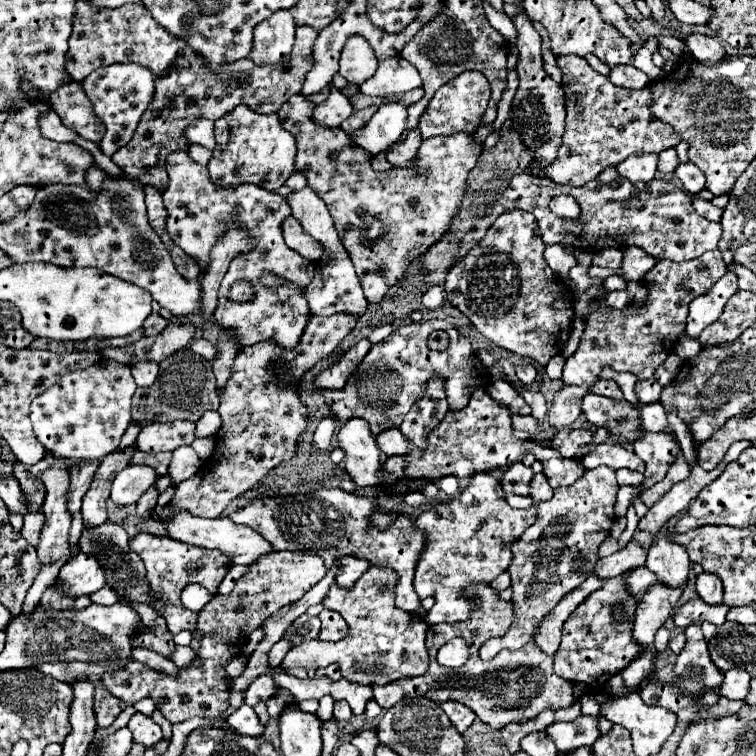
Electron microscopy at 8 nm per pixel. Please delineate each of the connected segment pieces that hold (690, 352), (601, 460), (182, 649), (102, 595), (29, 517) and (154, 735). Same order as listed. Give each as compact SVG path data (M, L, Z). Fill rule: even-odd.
M681 334L679 340L677 340L677 346L675 346L675 354L681 358L681 360L689 360L691 356L695 356L697 352L701 352L701 344L697 338L691 338L687 334Z
M599 444L591 454L583 458L585 468L597 468L597 466L609 466L613 470L629 468L635 472L645 472L645 462L633 452L617 444Z
M175 646L173 654L169 656L177 668L187 668L189 666L189 660L195 660L193 656L193 650L189 646Z
M108 585L103 586L101 590L97 590L95 594L89 594L89 598L91 598L91 602L99 602L99 604L113 604L113 602L117 602L117 594Z
M25 514L25 524L21 528L21 536L31 544L31 546L37 546L39 542L39 534L41 534L41 528L43 528L43 520L45 516L39 514Z
M137 712L137 714L129 720L127 728L133 732L133 740L139 742L139 744L143 744L143 746L147 746L147 748L149 748L149 746L155 746L155 744L163 738L161 726L157 726L149 716L145 716L145 714L141 714L141 712Z

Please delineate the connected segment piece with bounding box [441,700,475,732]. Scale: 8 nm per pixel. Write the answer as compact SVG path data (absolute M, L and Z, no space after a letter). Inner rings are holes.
M445 702L441 704L443 712L449 716L449 720L453 722L453 726L459 730L459 732L465 732L473 720L475 720L475 712L471 712L465 704L457 704L457 702Z

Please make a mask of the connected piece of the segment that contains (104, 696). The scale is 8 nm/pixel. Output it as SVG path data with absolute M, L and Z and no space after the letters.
M103 686L95 688L95 716L97 716L97 726L107 728L113 724L113 720L119 716L121 704L119 700L105 690Z

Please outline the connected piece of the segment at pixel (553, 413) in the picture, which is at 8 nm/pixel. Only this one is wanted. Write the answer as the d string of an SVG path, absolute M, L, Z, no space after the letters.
M589 384L583 386L563 386L551 404L551 410L547 414L549 426L555 430L561 430L569 424L573 424L581 414L581 400L591 392Z

